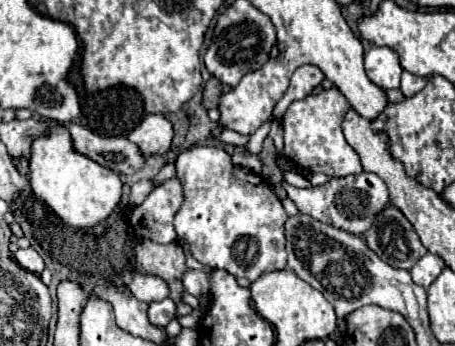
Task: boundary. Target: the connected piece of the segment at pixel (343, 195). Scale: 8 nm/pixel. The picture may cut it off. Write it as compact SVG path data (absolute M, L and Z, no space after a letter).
M367 172L357 174L357 176L347 176L347 178L333 178L331 182L323 186L313 186L313 188L303 188L303 190L283 182L283 188L287 190L287 196L297 204L297 208L303 214L309 214L311 218L319 222L353 232L357 236L361 236L371 226L377 212L389 206L389 192L387 192L385 182L379 176L367 174Z

